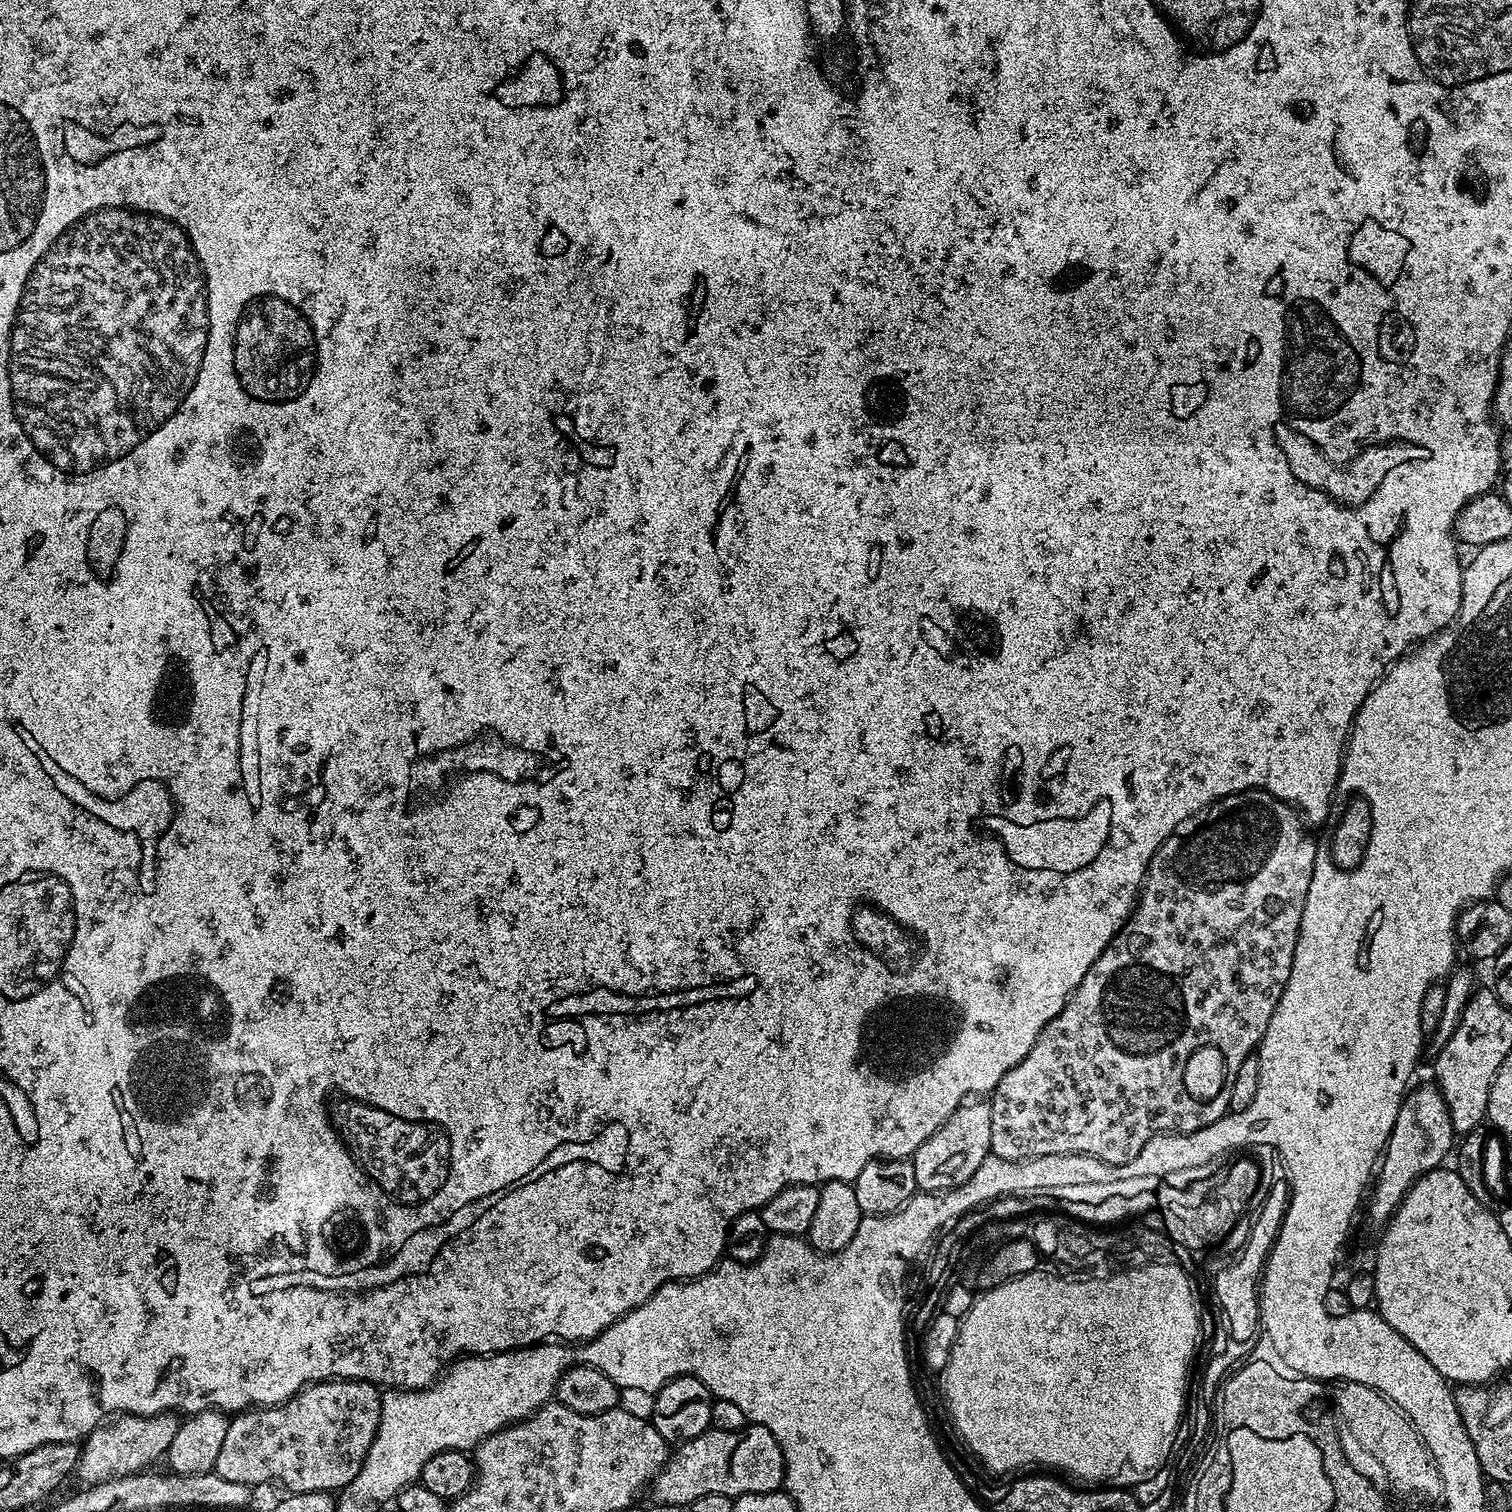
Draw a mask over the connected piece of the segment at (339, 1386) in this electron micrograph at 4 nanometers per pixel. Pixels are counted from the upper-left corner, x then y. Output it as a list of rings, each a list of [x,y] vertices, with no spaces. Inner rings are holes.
[[[322,1380],[318,1384],[310,1384],[308,1387],[303,1388],[302,1391],[290,1397],[284,1404],[253,1406],[245,1411],[235,1413],[228,1421],[226,1439],[222,1441],[222,1451],[218,1454],[214,1471],[221,1475],[222,1478],[226,1478],[227,1481],[240,1482],[249,1486],[257,1486],[256,1484],[281,1484],[282,1487],[286,1488],[284,1490],[289,1493],[324,1491],[332,1494],[336,1492],[335,1488],[340,1488],[340,1490],[347,1489],[348,1485],[354,1482],[354,1478],[362,1470],[362,1462],[376,1437],[376,1431],[380,1425],[381,1395],[381,1389],[377,1385],[365,1380]]]

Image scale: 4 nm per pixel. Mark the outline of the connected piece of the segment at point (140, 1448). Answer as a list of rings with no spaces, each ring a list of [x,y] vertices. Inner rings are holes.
[[[163,1412],[157,1416],[117,1414],[111,1417],[84,1437],[80,1459],[76,1461],[75,1479],[80,1479],[83,1483],[81,1485],[93,1486],[151,1469],[154,1465],[152,1463],[167,1453],[181,1423],[181,1417],[171,1412]]]

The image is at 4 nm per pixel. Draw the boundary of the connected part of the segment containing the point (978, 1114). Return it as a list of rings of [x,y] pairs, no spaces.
[[[976,1098],[961,1104],[929,1140],[918,1146],[910,1158],[917,1189],[924,1194],[939,1194],[962,1186],[974,1178],[974,1170],[978,1170],[978,1166],[982,1166],[982,1162],[988,1159],[991,1150],[989,1101]]]

